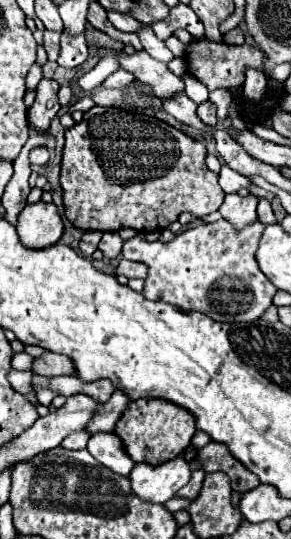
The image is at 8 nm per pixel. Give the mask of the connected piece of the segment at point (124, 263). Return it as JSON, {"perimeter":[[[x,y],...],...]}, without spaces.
{"perimeter":[[[120,260],[120,264],[118,264],[118,268],[116,268],[116,274],[122,274],[122,276],[126,276],[126,278],[146,278],[146,268],[144,268],[144,264],[140,264],[140,262],[130,262],[130,260]]]}

